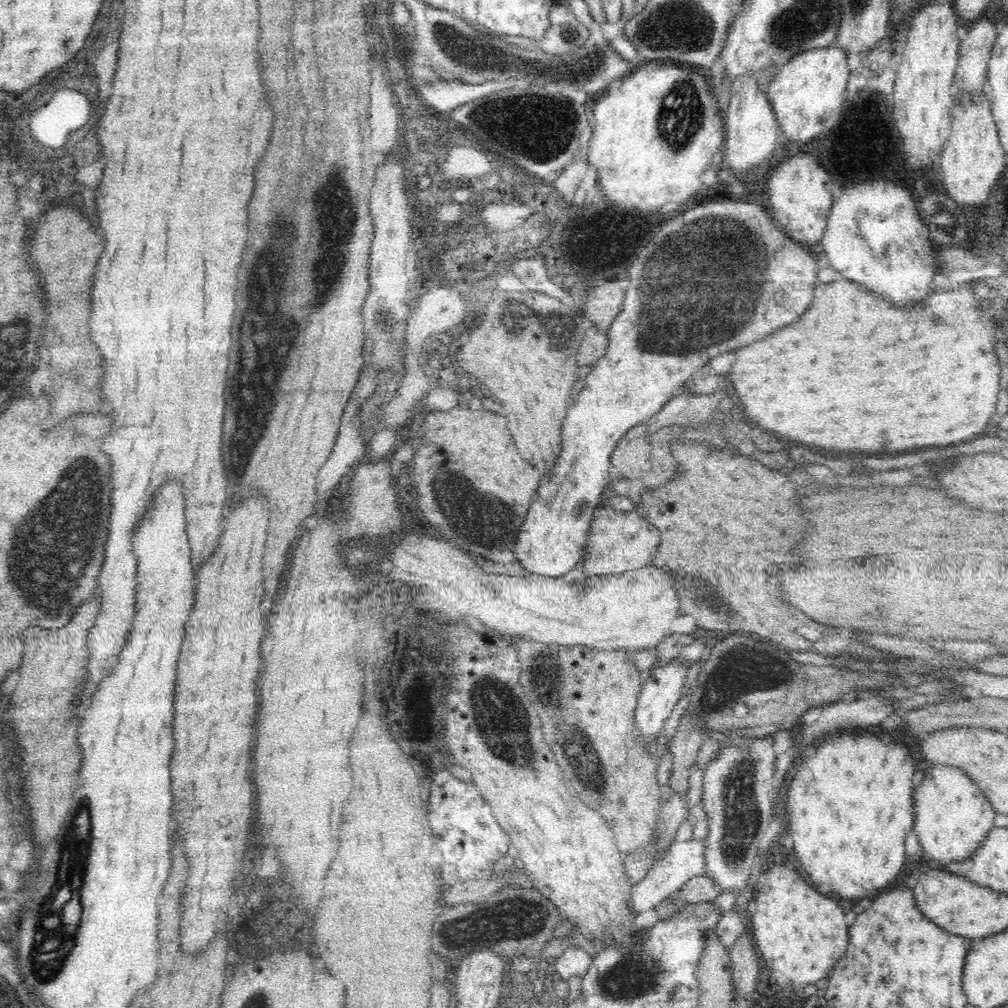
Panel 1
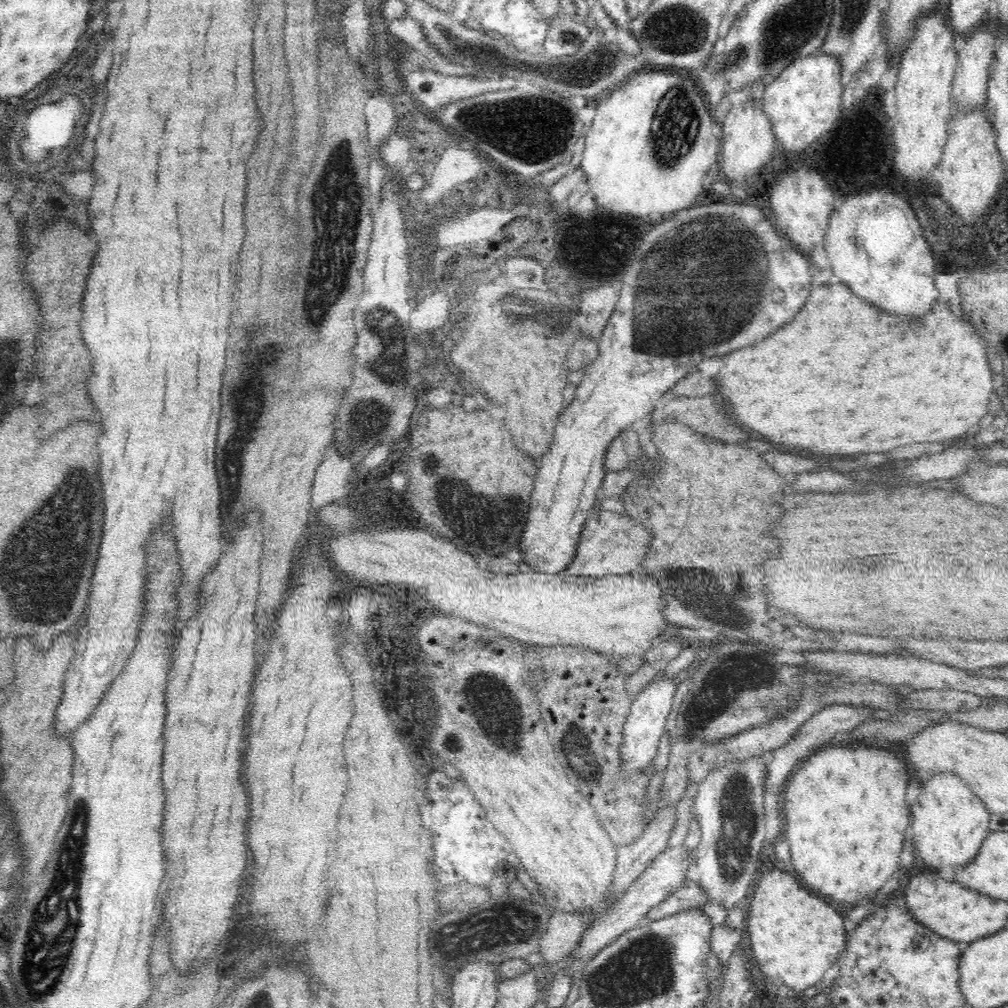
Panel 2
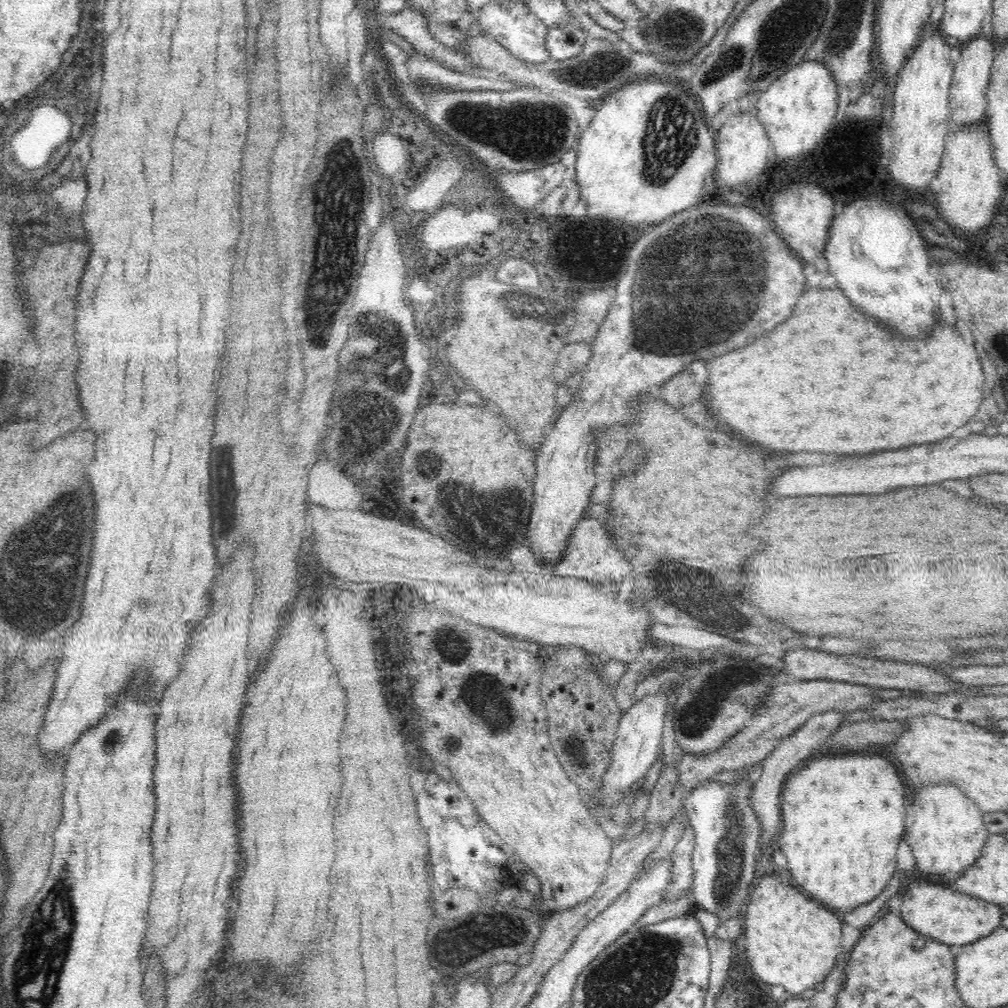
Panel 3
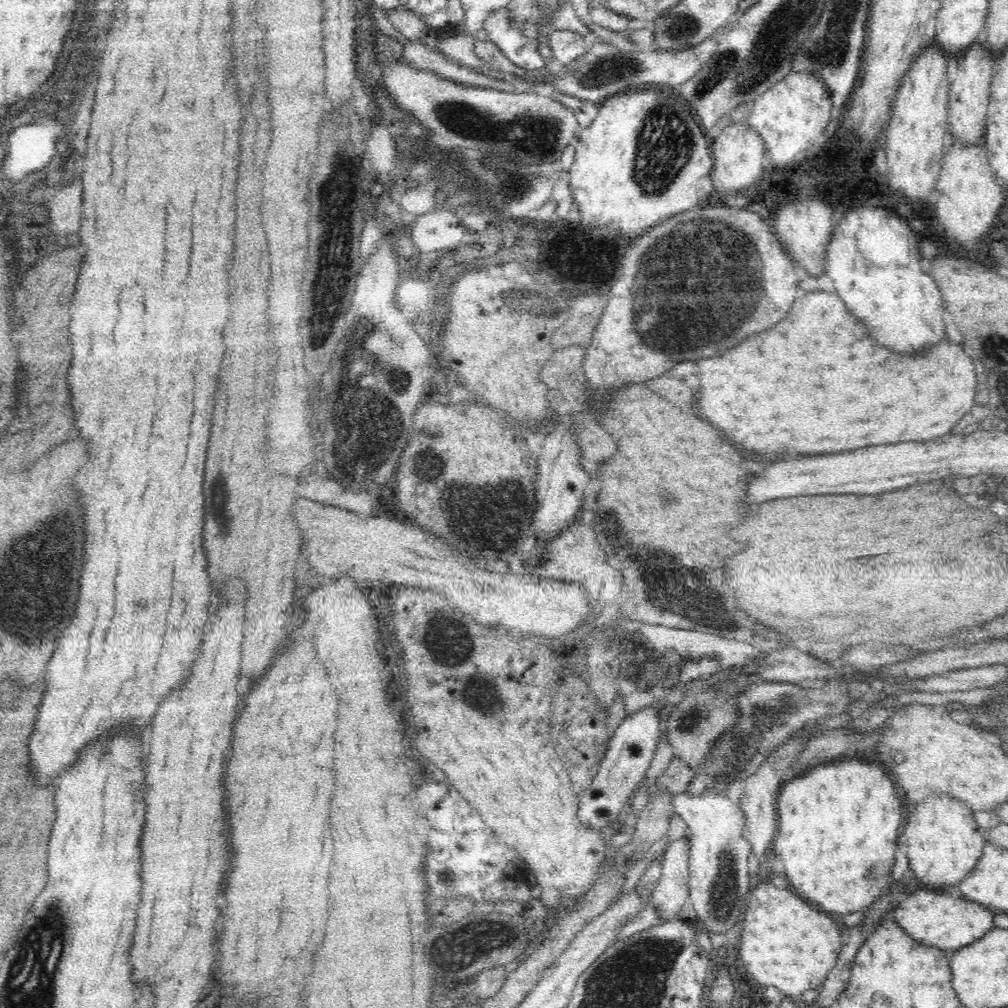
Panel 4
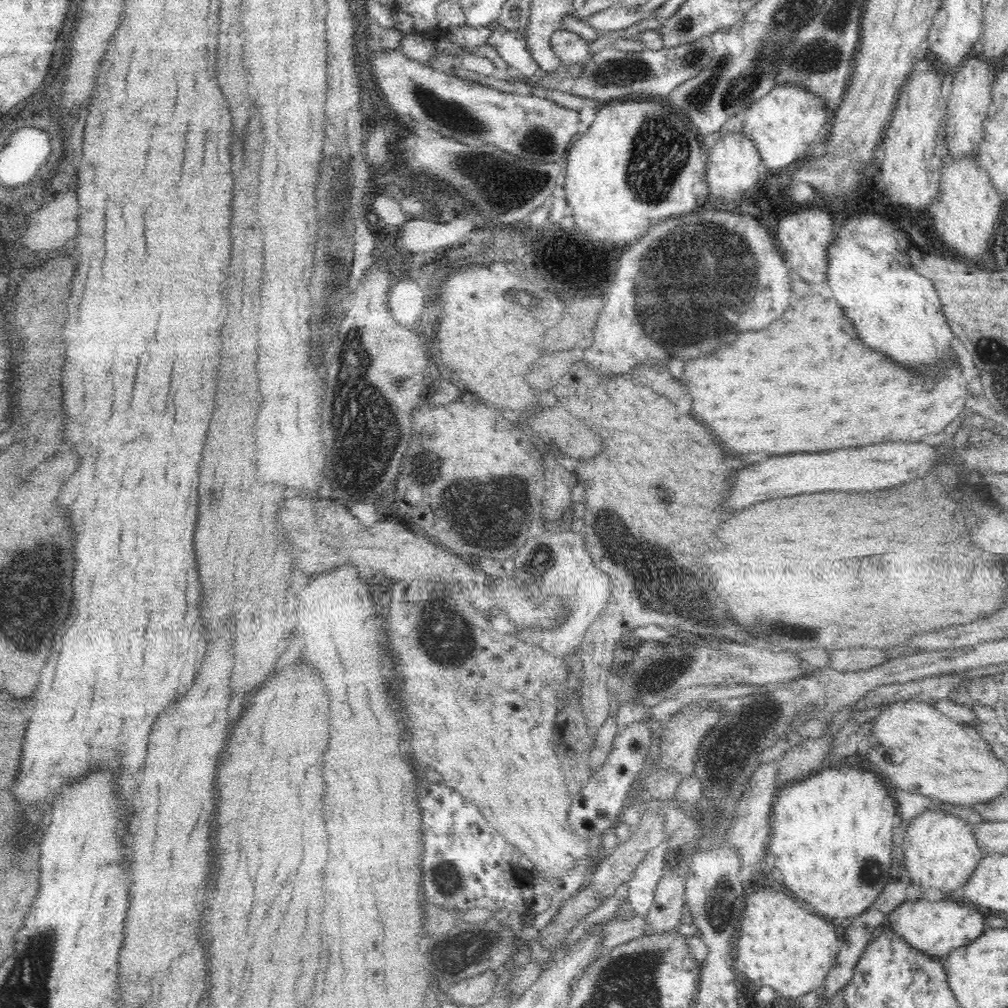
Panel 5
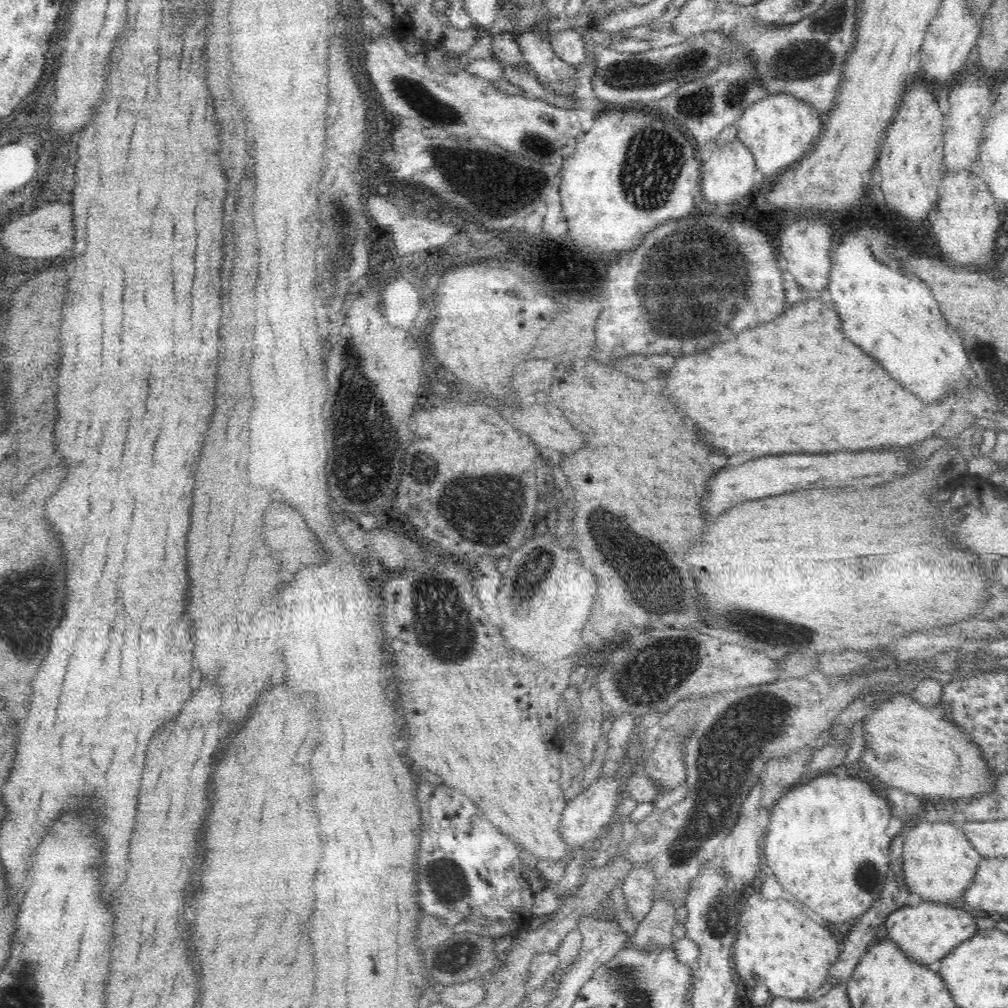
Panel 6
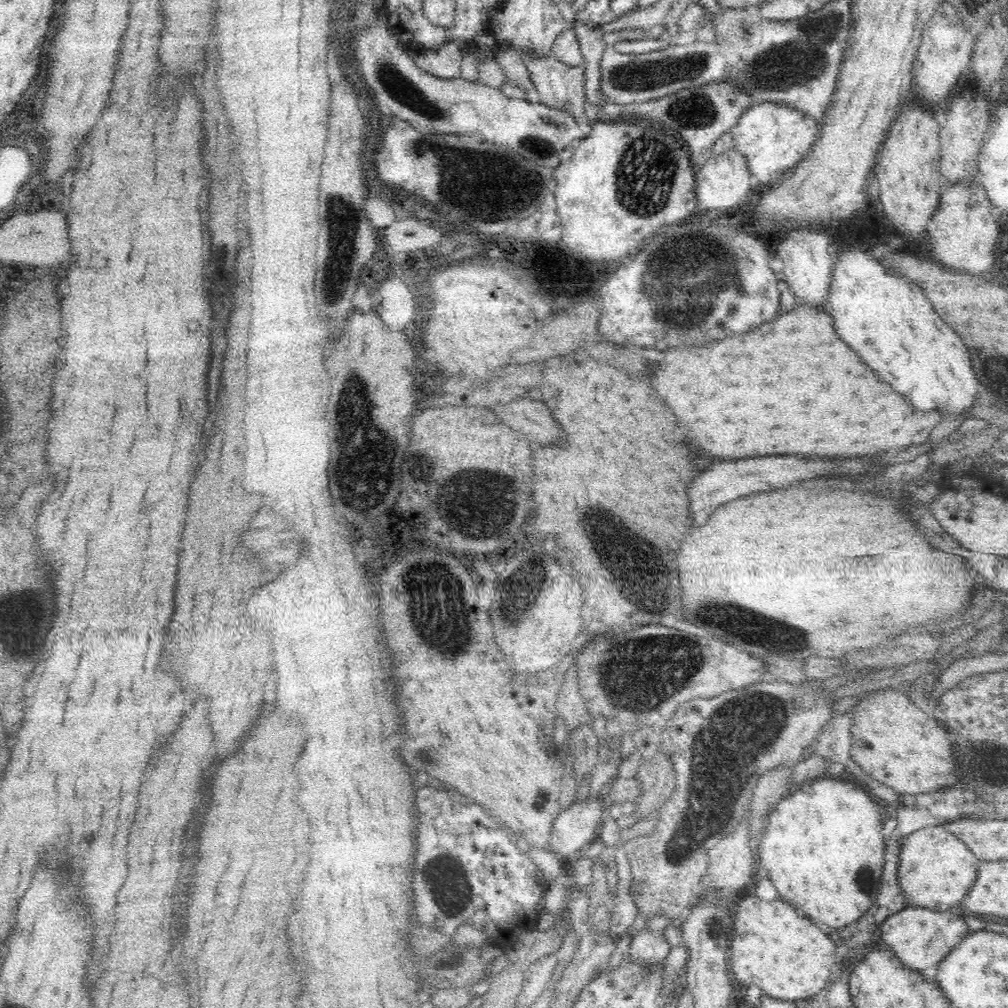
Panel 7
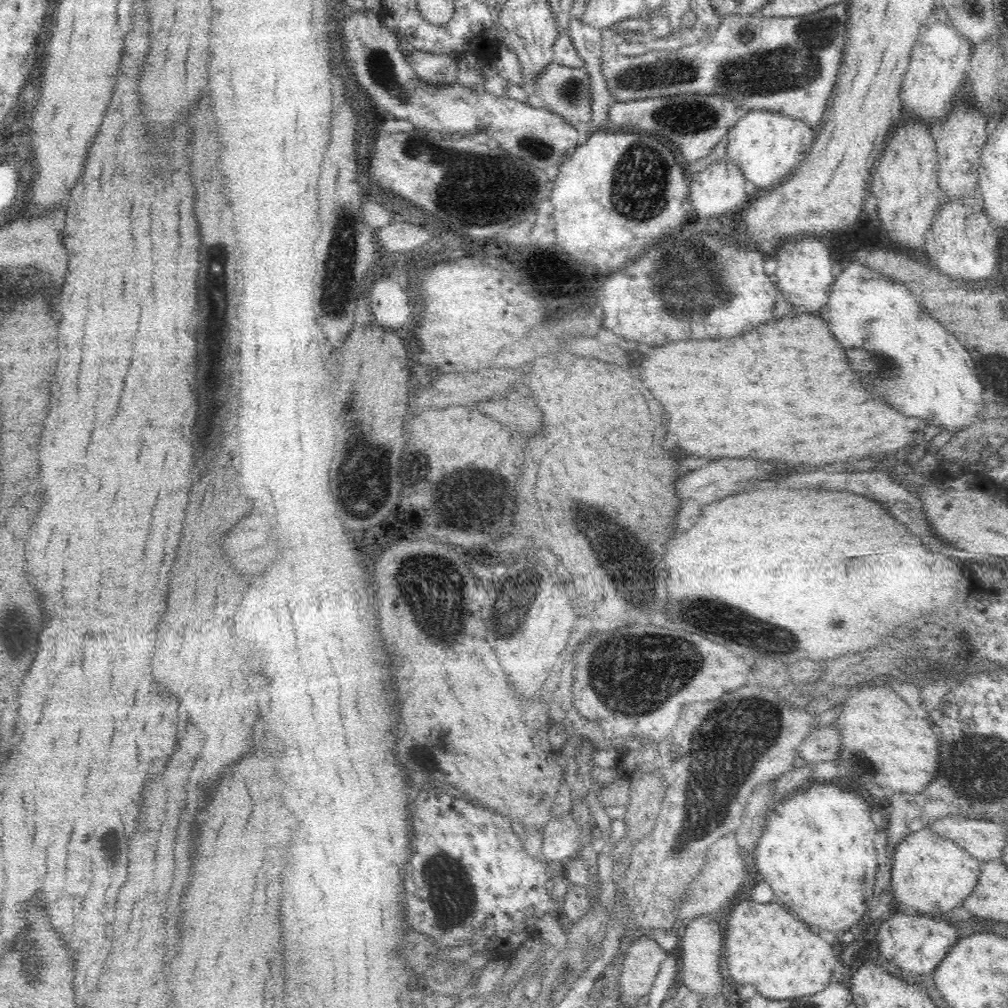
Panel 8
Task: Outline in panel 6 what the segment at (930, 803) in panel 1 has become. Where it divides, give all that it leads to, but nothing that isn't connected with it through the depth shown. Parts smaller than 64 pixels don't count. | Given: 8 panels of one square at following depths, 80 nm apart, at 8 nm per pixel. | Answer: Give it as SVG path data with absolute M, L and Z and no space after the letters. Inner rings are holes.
M918 822L906 832L902 866L905 885L924 902L957 904L974 882L975 874L983 859L966 838L964 831L954 822Z

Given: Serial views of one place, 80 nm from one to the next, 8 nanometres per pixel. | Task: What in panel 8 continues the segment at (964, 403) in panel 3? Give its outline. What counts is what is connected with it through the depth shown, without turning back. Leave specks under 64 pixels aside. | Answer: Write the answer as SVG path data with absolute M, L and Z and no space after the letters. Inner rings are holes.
M796 316L794 320L784 318L778 320L770 326L758 326L748 334L736 336L736 338L718 338L718 340L688 340L688 342L672 342L666 346L654 346L652 352L646 356L638 358L638 370L644 380L644 384L652 390L652 396L660 400L664 406L664 416L666 416L666 428L668 434L676 436L676 448L684 456L710 456L710 458L742 458L742 460L772 460L780 462L788 468L798 468L802 470L804 464L816 466L816 464L834 464L834 462L848 462L850 458L870 458L870 456L886 455L904 449L906 446L915 445L926 438L929 422L922 422L918 418L906 418L898 412L894 412L890 406L880 404L880 400L874 400L870 394L864 392L864 388L858 382L858 376L850 368L842 346L830 336L828 326L822 318L818 316Z

